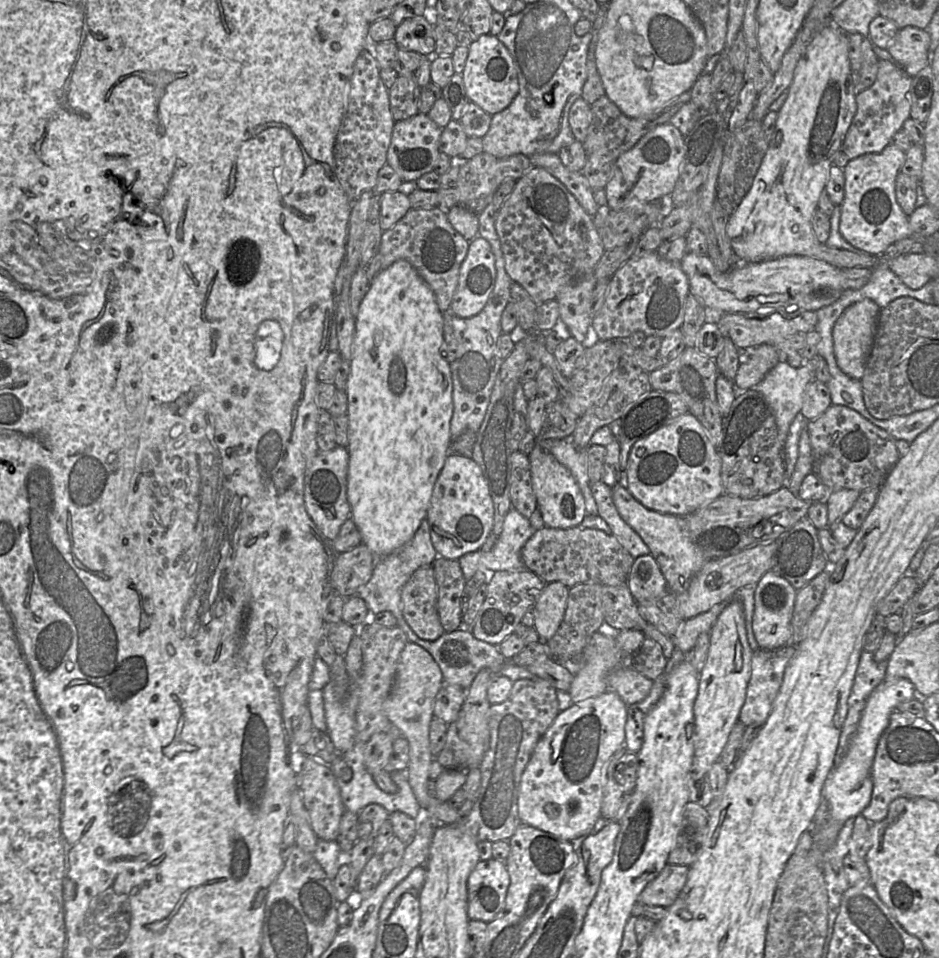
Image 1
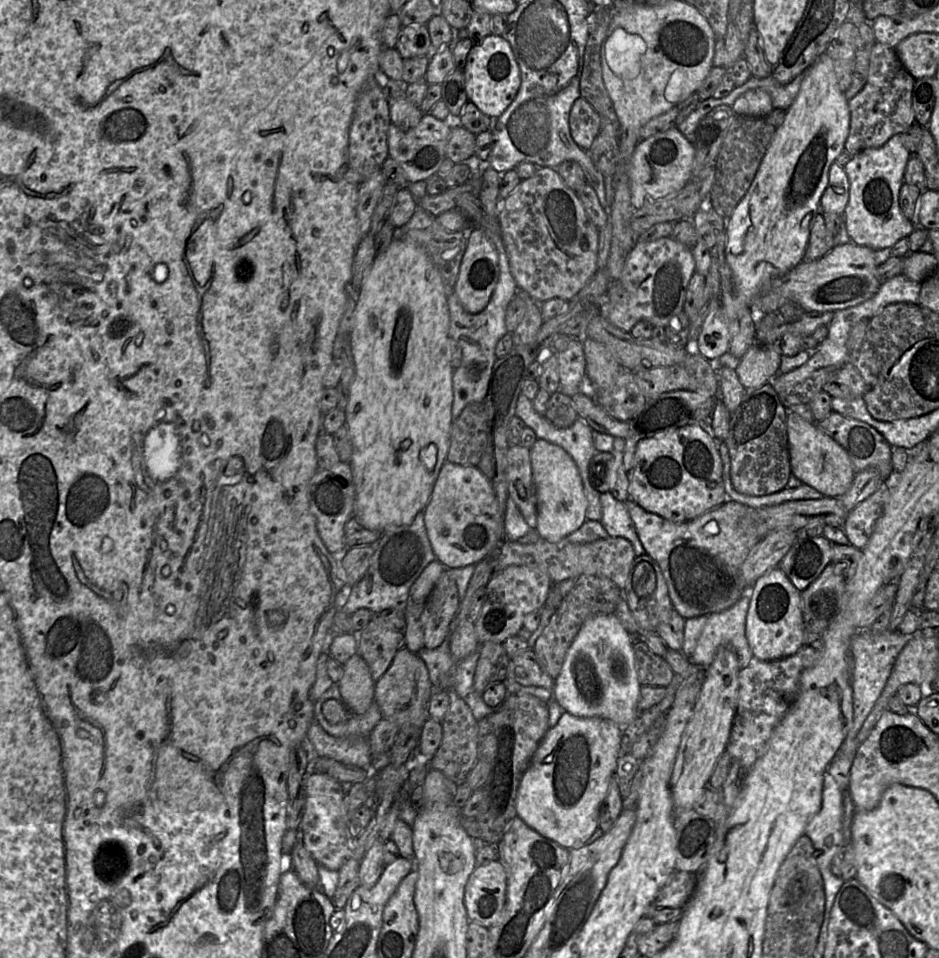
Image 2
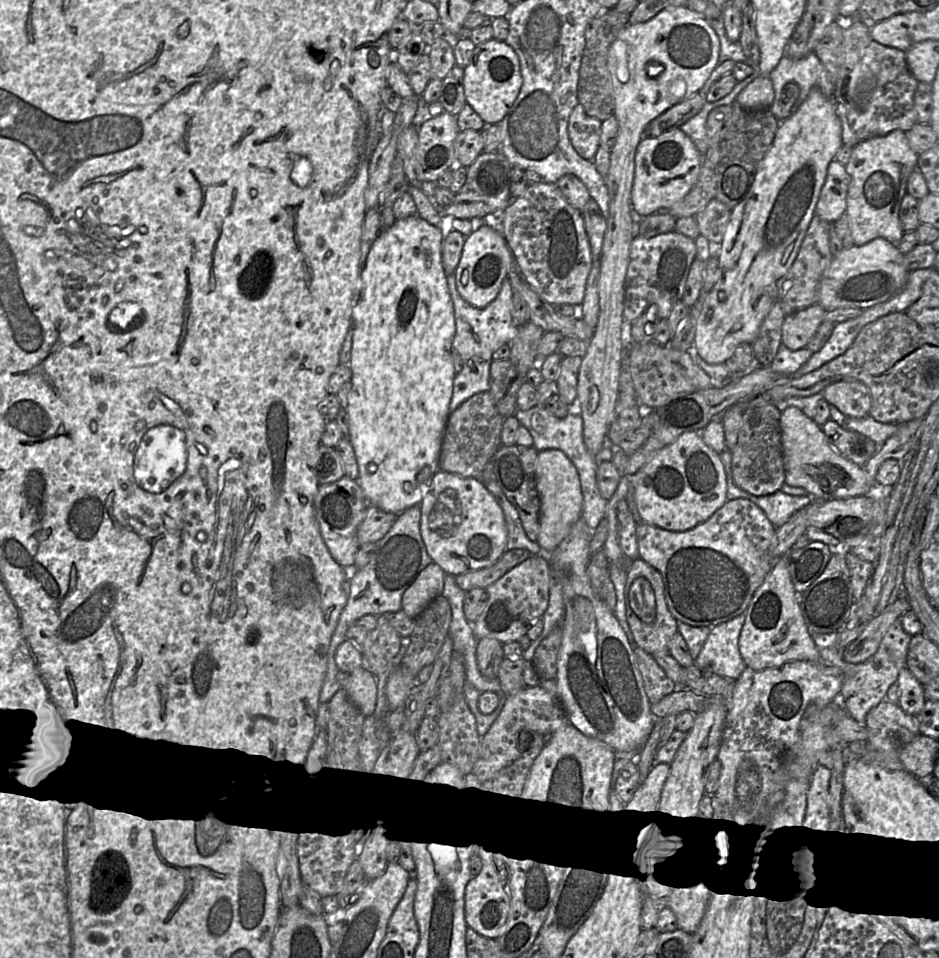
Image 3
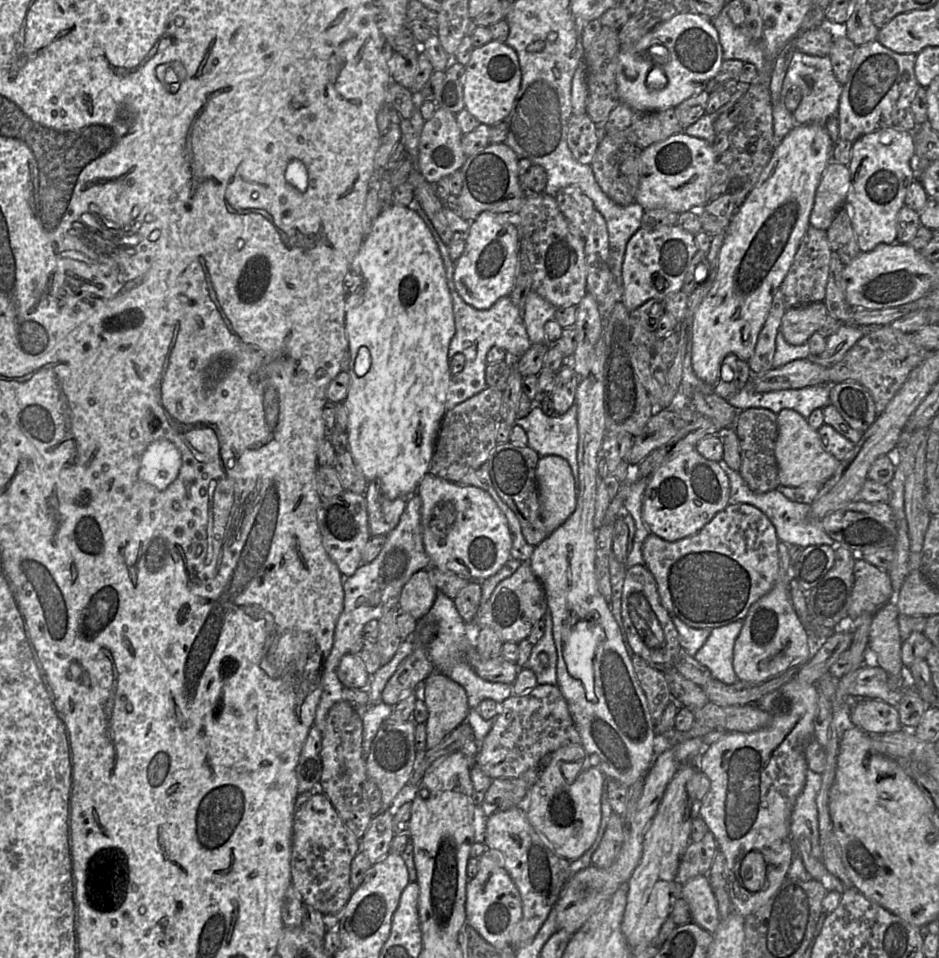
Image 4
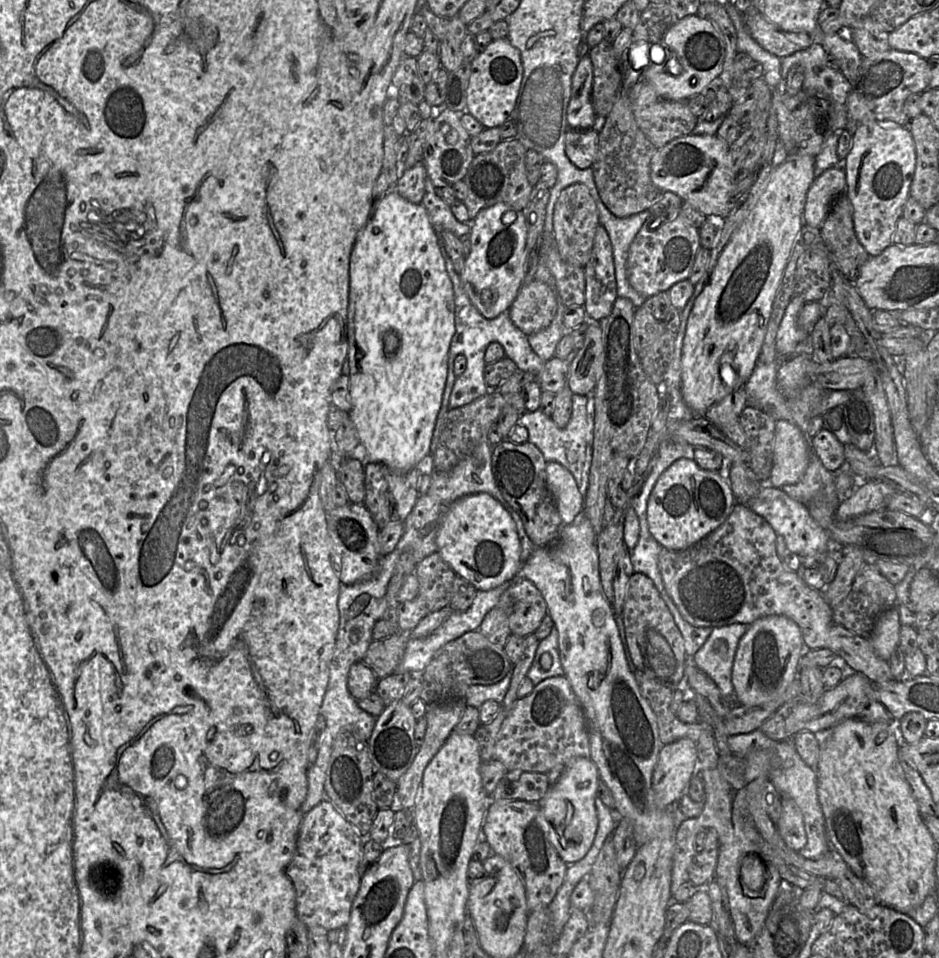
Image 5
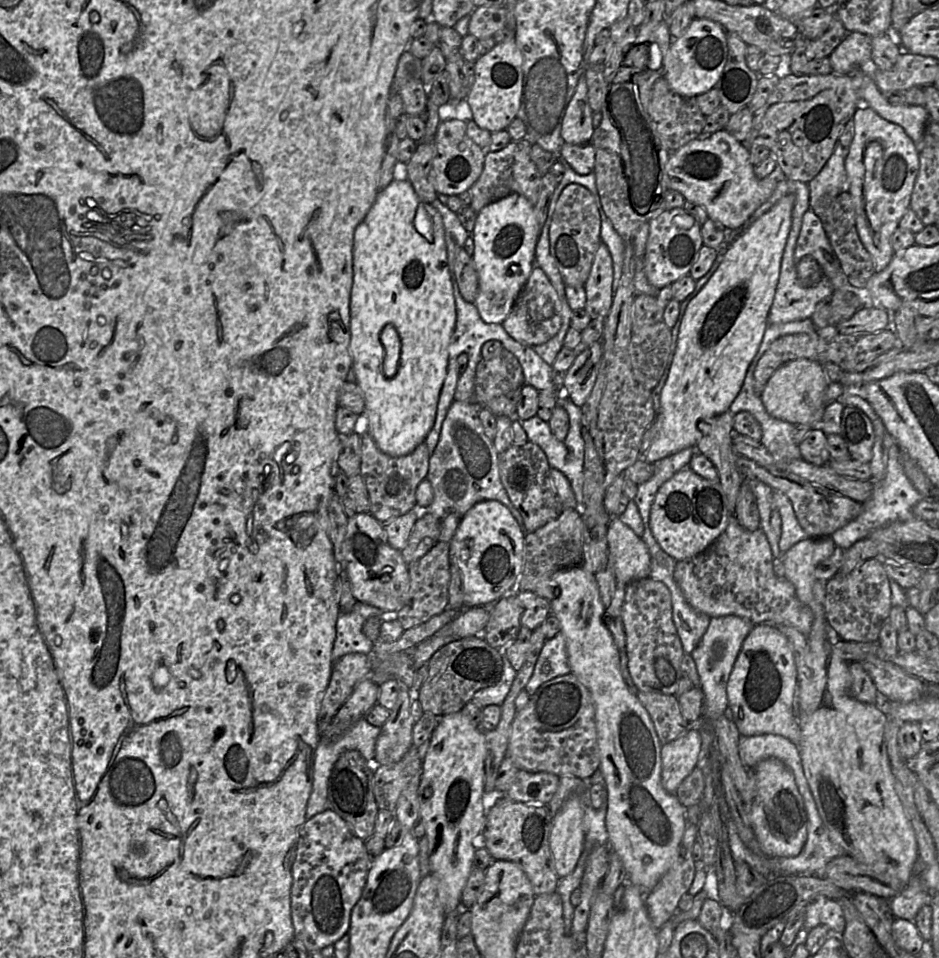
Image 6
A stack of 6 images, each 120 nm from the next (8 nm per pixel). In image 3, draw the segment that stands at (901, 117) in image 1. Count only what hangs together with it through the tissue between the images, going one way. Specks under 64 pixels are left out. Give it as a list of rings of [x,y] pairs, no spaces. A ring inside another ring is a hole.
[[[871,40],[850,73],[845,95],[840,95],[840,100],[834,100],[841,120],[843,144],[853,147],[863,140],[886,135],[895,129],[911,129],[918,122],[914,106],[918,82],[906,61],[906,52]]]

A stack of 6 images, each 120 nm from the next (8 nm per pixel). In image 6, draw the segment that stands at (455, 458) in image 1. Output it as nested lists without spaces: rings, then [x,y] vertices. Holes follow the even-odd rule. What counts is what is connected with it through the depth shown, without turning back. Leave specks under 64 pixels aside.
[[[497,500],[476,503],[461,519],[449,542],[450,564],[456,564],[464,586],[463,608],[493,605],[518,582],[525,533],[506,506]]]

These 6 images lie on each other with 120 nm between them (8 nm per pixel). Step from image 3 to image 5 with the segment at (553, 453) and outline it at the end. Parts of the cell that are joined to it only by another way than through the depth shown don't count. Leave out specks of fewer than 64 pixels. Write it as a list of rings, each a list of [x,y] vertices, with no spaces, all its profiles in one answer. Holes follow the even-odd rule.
[[[547,462],[545,471],[547,487],[555,500],[561,521],[564,525],[570,524],[582,513],[584,497],[573,475],[564,466]]]

